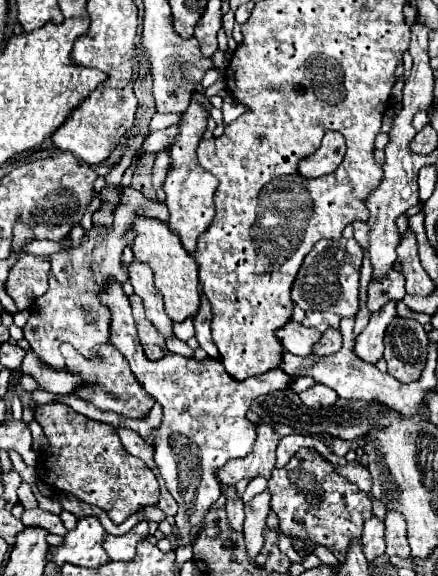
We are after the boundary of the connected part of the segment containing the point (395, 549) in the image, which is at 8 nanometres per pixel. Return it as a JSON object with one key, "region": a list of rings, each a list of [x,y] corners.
{"region":[[[388,511],[384,525],[386,525],[386,553],[408,557],[410,547],[408,547],[408,539],[406,539],[404,517],[398,511]]]}

